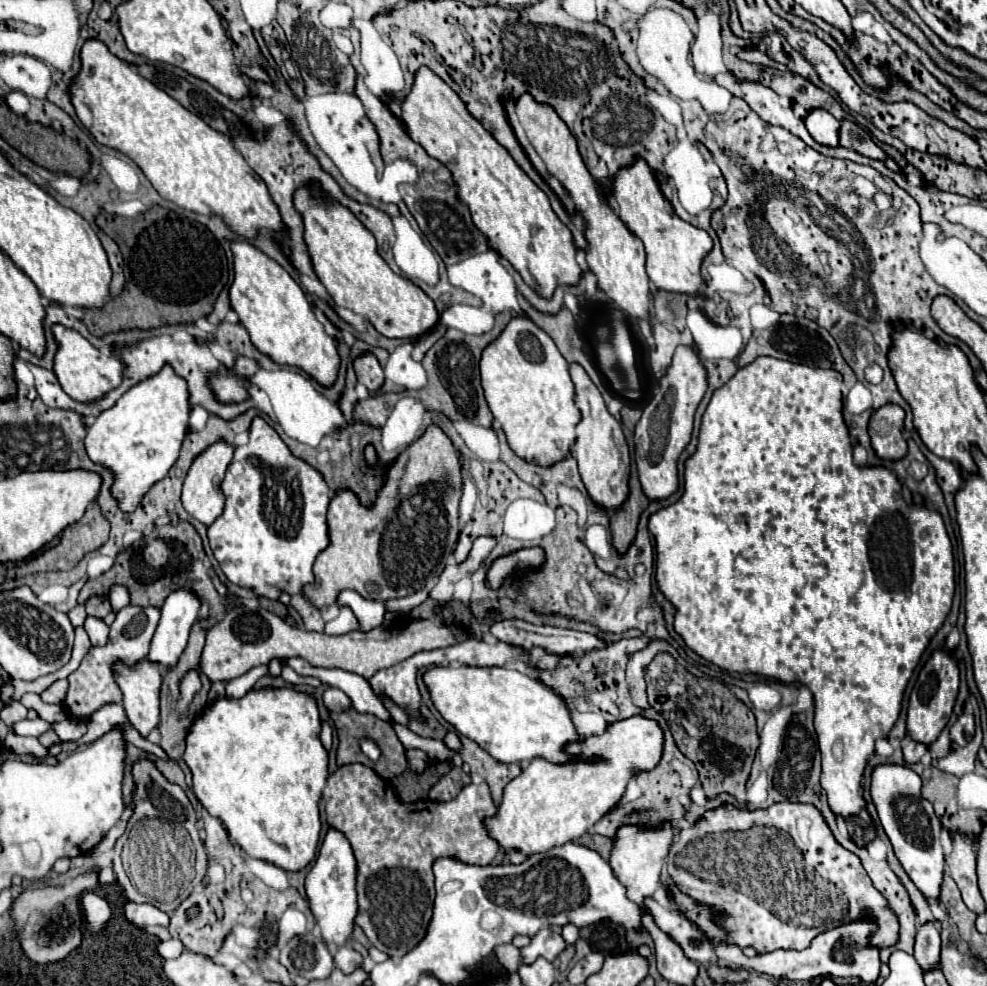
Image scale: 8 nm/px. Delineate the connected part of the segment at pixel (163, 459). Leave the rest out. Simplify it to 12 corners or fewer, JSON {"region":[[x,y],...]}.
{"region":[[171,364],[87,428],[87,454],[135,510],[175,464],[189,390]]}

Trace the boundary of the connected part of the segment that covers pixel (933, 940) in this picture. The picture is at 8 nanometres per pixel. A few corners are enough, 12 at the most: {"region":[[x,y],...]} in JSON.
{"region":[[937,920],[917,924],[915,958],[923,966],[939,964]]}

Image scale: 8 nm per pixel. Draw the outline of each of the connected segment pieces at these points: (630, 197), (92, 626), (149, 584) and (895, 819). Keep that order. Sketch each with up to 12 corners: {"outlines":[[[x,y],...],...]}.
{"outlines":[[[641,156],[611,194],[653,286],[701,294],[705,230],[675,214]],[[85,618],[91,646],[107,644],[109,626],[103,620]],[[189,522],[155,526],[141,548],[81,588],[79,602],[119,582],[131,604],[161,606],[191,588],[223,610]],[[871,772],[871,800],[893,852],[927,896],[945,870],[941,828],[921,778]]]}

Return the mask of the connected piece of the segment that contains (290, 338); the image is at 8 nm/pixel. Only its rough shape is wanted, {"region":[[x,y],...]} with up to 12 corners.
{"region":[[233,240],[231,308],[277,364],[331,386],[339,354],[299,284]]}

